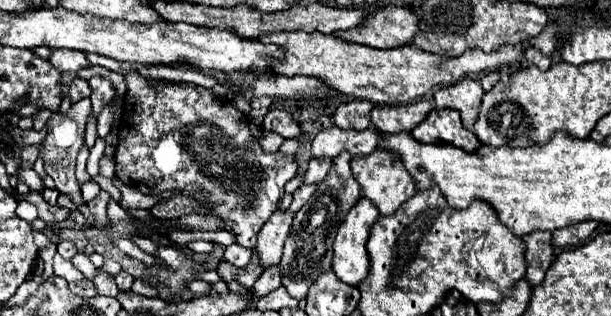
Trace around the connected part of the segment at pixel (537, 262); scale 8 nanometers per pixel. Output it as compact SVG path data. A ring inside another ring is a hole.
M537 231L523 237L525 241L525 259L527 259L527 283L531 287L541 285L543 277L553 263L553 245L551 245L551 233Z

